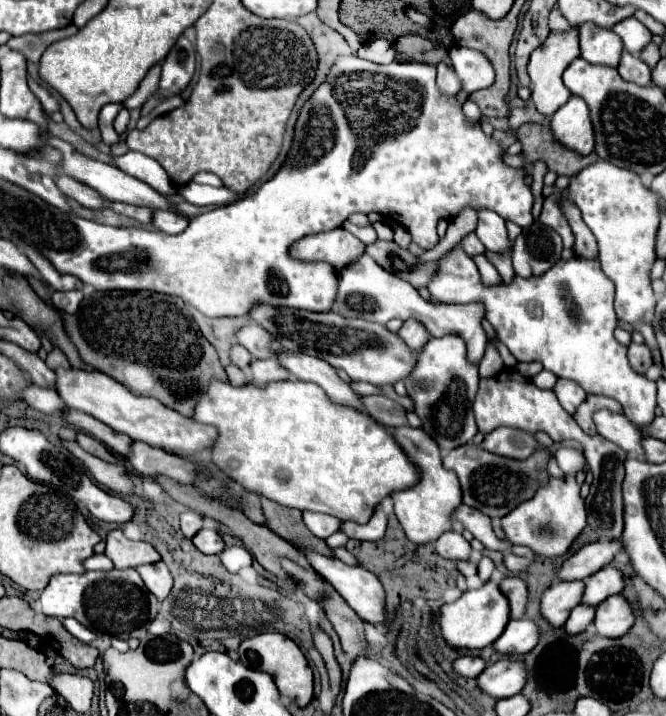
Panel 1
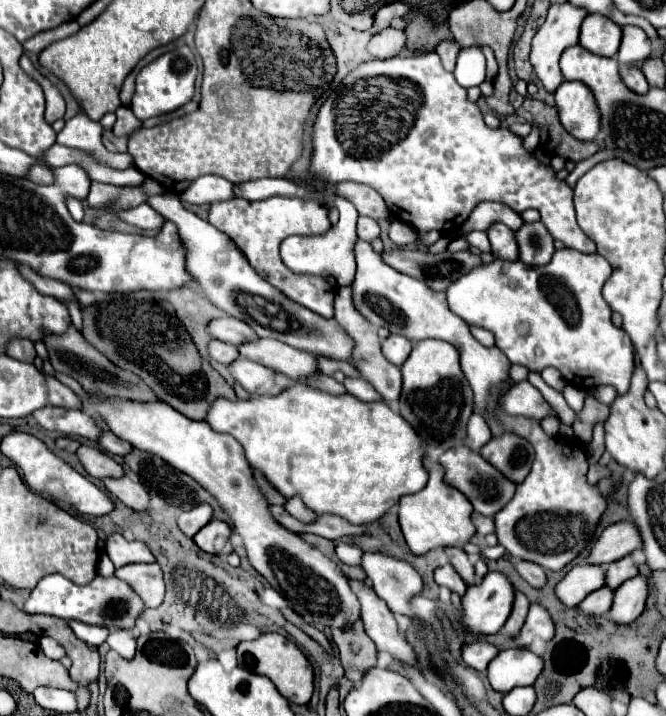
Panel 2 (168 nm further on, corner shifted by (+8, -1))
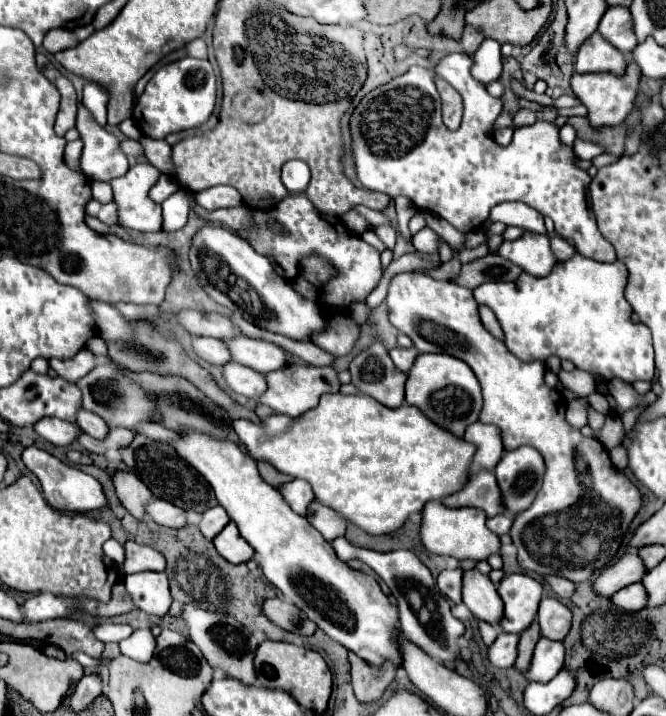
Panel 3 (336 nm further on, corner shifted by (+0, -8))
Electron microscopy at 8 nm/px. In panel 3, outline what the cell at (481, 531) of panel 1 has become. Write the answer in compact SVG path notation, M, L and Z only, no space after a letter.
M501 513L501 515L493 517L493 519L487 519L487 527L489 527L495 535L509 533L511 525L513 525L513 517L511 517L511 515L507 515L507 513Z

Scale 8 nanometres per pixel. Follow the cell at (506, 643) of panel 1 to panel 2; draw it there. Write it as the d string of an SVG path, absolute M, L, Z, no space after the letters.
M533 602L529 606L529 616L527 622L519 634L519 638L515 640L517 646L523 648L535 648L537 642L549 642L555 636L555 626L553 626L553 618L549 614L549 610L537 602Z

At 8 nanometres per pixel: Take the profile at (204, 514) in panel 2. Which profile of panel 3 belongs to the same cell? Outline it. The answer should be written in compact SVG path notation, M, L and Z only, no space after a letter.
M215 505L211 509L207 509L203 515L201 515L201 521L199 521L199 531L203 533L203 537L207 539L213 539L217 533L223 531L223 527L229 523L229 517L225 513L225 509L221 505Z

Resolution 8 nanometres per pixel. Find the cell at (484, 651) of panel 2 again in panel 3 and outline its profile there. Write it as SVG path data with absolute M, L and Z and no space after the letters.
M501 633L493 645L489 645L487 649L487 659L495 669L509 669L515 663L517 657L517 641L519 635L509 635L509 633Z

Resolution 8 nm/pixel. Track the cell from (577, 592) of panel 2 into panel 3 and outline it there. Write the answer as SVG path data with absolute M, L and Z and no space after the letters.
M629 551L629 553L623 553L605 569L601 569L599 577L593 583L593 589L595 593L599 593L599 597L611 597L619 589L641 581L643 575L645 575L645 567L637 551Z

